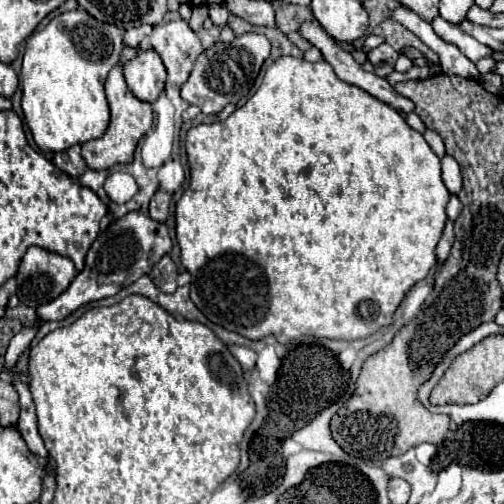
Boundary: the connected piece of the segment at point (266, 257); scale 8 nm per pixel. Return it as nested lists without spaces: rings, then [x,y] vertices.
[[[278,57],[266,71],[264,75],[264,81],[260,85],[260,89],[240,107],[236,109],[224,123],[210,123],[210,125],[196,125],[192,127],[188,133],[186,133],[186,153],[188,153],[188,163],[190,163],[190,185],[188,189],[184,191],[184,195],[180,197],[180,201],[176,203],[176,239],[180,243],[180,251],[182,251],[182,265],[190,271],[192,275],[192,283],[190,283],[190,299],[194,301],[194,305],[216,325],[228,329],[228,331],[236,331],[248,339],[264,339],[266,335],[274,335],[278,339],[278,343],[282,345],[288,345],[292,339],[296,337],[302,337],[302,335],[314,335],[314,337],[326,337],[326,339],[344,339],[344,341],[354,341],[354,339],[364,339],[372,333],[376,333],[380,327],[384,325],[390,325],[392,323],[392,315],[394,311],[398,309],[398,305],[402,303],[402,299],[406,297],[406,293],[410,291],[410,287],[418,281],[422,281],[428,271],[434,267],[436,263],[436,255],[434,255],[434,249],[442,237],[442,231],[444,231],[444,225],[446,225],[446,203],[450,199],[450,193],[442,181],[442,173],[440,173],[440,159],[436,157],[436,153],[430,149],[430,145],[426,143],[426,139],[414,131],[412,127],[408,127],[406,119],[396,111],[392,109],[390,105],[378,101],[376,97],[368,95],[366,91],[362,91],[360,87],[356,85],[350,85],[342,79],[334,79],[336,77],[334,69],[326,63],[326,61],[320,61],[320,63],[308,63],[304,59],[298,59],[298,57]]]

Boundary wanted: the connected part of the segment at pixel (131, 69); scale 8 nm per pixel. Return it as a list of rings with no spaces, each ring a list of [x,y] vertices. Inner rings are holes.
[[[146,49],[132,61],[124,63],[124,77],[134,97],[154,103],[164,89],[166,69],[160,55],[154,49]]]

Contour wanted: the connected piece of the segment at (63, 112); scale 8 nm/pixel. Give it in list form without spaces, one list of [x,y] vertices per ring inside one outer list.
[[[82,7],[60,13],[44,29],[28,37],[19,73],[21,107],[42,151],[58,153],[106,133],[110,109],[104,95],[104,81],[110,69],[120,63],[122,47],[122,31],[114,25],[106,27],[98,23]]]

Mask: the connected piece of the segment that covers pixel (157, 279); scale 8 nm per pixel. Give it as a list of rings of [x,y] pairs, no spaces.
[[[164,255],[152,269],[150,273],[154,285],[162,291],[162,293],[174,293],[176,291],[176,277],[178,277],[178,271],[176,271],[176,265],[174,261],[170,259],[170,255]]]

